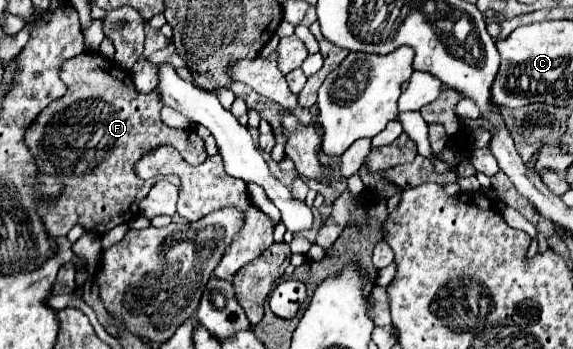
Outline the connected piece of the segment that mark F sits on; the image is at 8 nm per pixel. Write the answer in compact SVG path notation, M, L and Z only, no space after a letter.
M83 52L83 54L73 56L73 58L69 58L67 62L63 62L63 66L59 68L59 76L61 76L61 80L63 80L65 86L67 86L67 94L65 94L63 98L51 102L51 104L49 104L49 106L47 106L47 108L37 116L37 118L35 118L35 122L33 122L33 124L27 128L27 132L25 132L25 144L27 144L27 148L31 150L33 158L37 160L39 170L45 172L45 174L53 174L53 176L61 178L61 182L65 184L65 190L63 190L63 196L59 198L59 202L55 202L55 204L43 204L43 206L39 208L41 218L43 218L43 224L45 224L45 228L47 228L47 232L49 232L51 238L67 236L67 232L69 232L75 224L81 224L81 226L85 228L85 232L105 234L105 232L109 232L111 228L115 228L117 224L125 224L129 218L137 216L137 212L139 212L139 202L149 194L149 190L151 190L151 186L153 186L155 182L139 180L139 178L135 176L135 172L133 172L133 166L135 166L135 162L137 162L143 154L147 154L147 152L153 150L155 146L171 144L173 148L177 148L177 150L181 152L181 156L185 158L185 162L187 162L187 164L193 164L193 166L205 162L207 152L205 152L205 148L203 148L203 140L197 136L197 132L195 132L195 130L177 130L177 128L169 128L169 126L165 126L165 124L161 122L161 114L159 114L159 112L161 112L161 104L163 104L161 98L159 98L159 90L153 90L153 92L149 92L149 94L139 94L139 92L135 90L135 86L133 86L131 74L129 74L127 70L123 70L121 66L117 66L117 62L103 58L99 52Z

